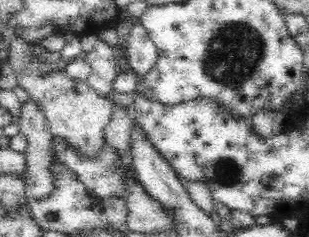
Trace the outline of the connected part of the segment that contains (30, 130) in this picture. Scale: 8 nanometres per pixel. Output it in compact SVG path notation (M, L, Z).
M30 99L21 105L17 119L19 131L27 139L25 188L28 198L48 198L52 191L50 156L53 138L48 130L44 112L39 103Z

